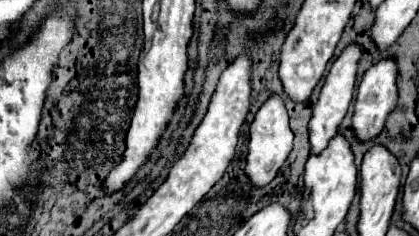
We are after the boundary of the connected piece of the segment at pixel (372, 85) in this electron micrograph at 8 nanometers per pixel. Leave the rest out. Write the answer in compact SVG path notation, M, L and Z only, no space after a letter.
M391 58L377 62L375 66L371 66L365 72L365 76L357 88L355 110L353 110L353 118L351 118L351 130L359 142L369 142L381 134L389 112L397 104L397 82L395 80L397 80L397 66L395 66L395 60L391 60Z

